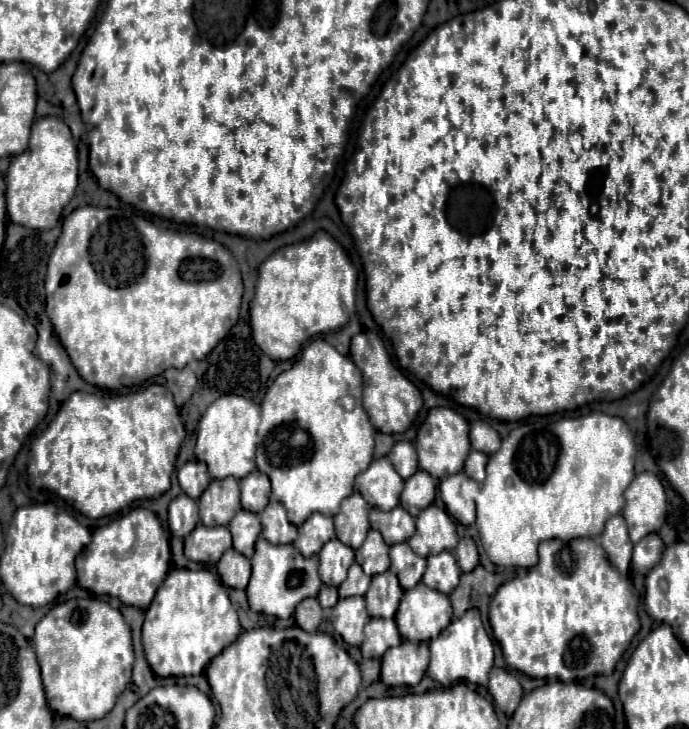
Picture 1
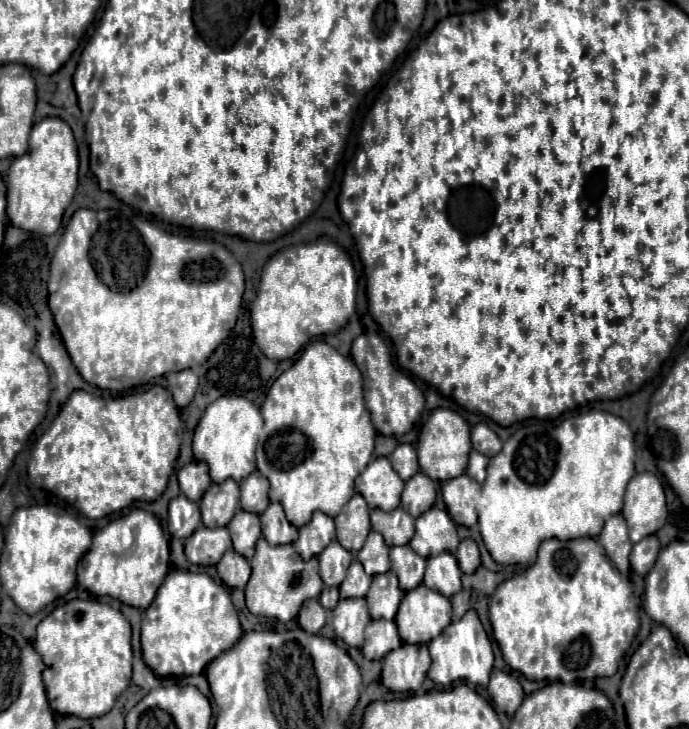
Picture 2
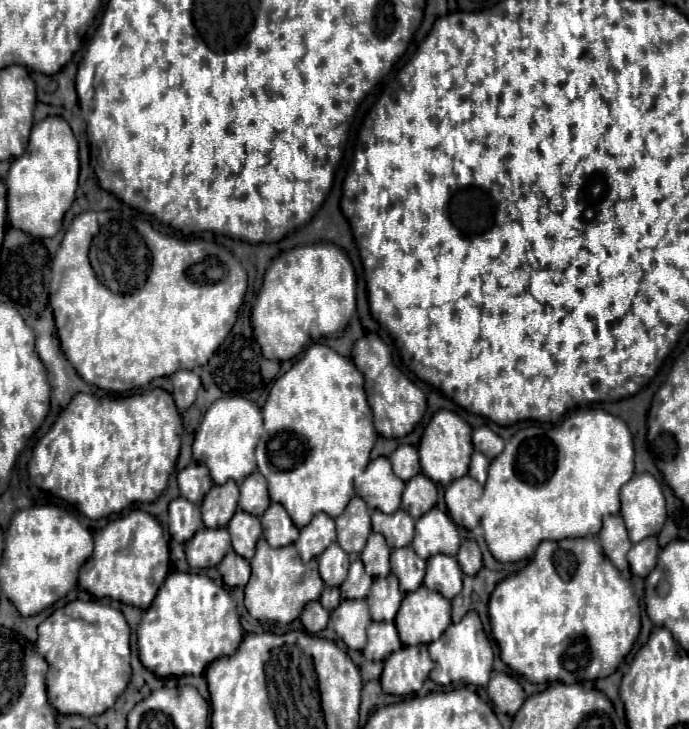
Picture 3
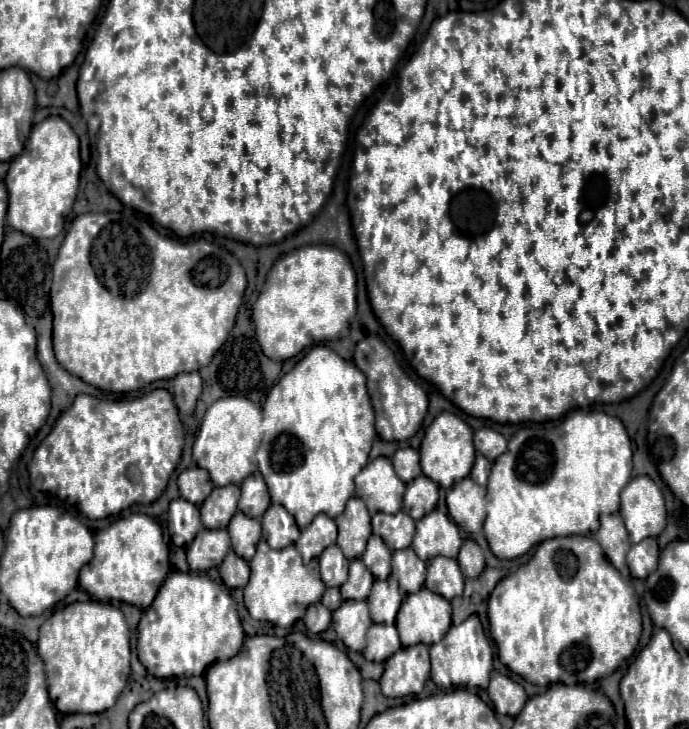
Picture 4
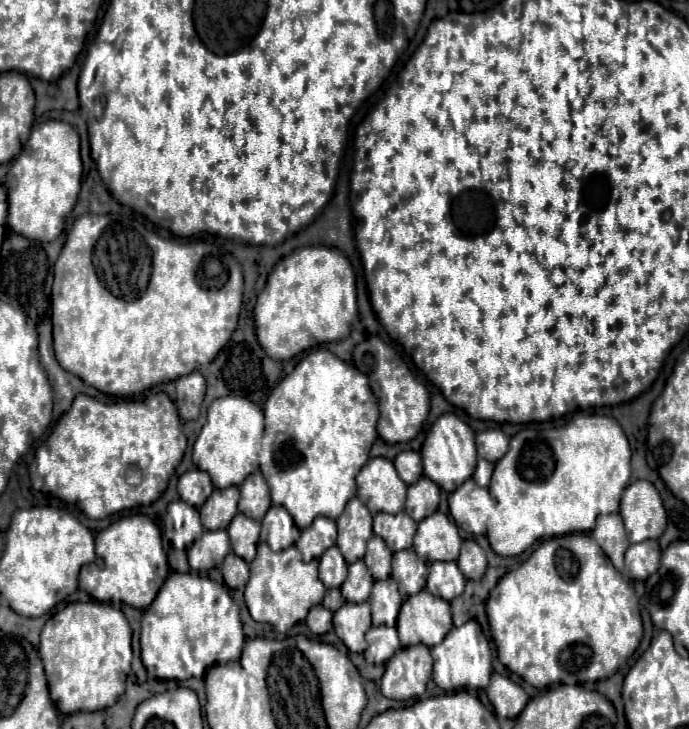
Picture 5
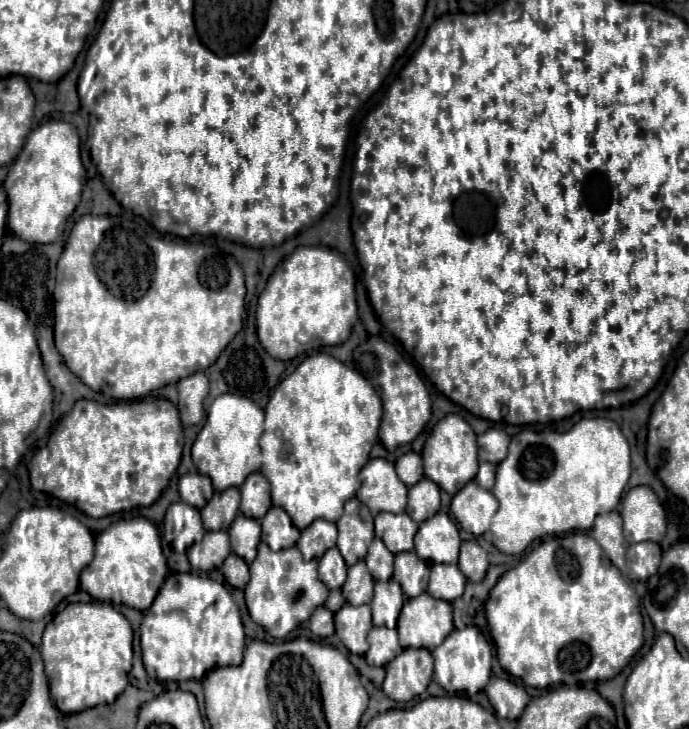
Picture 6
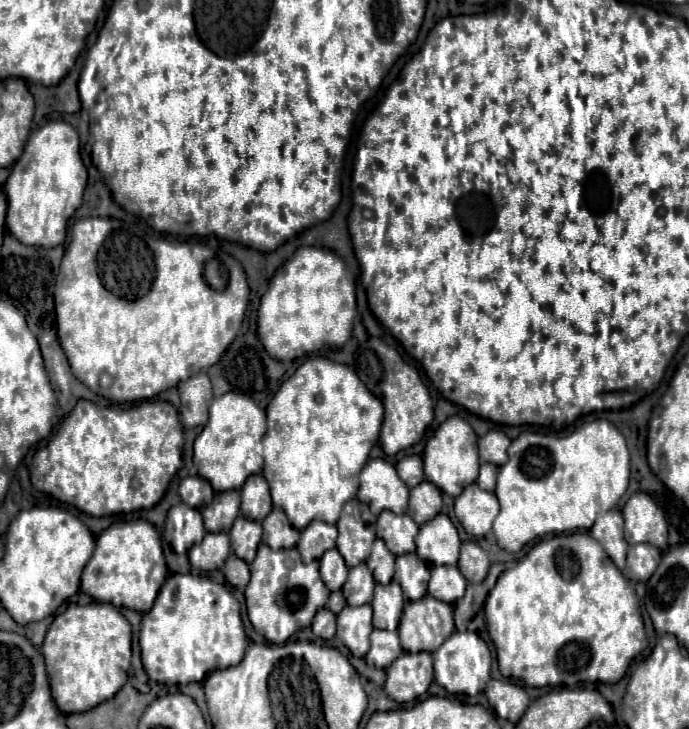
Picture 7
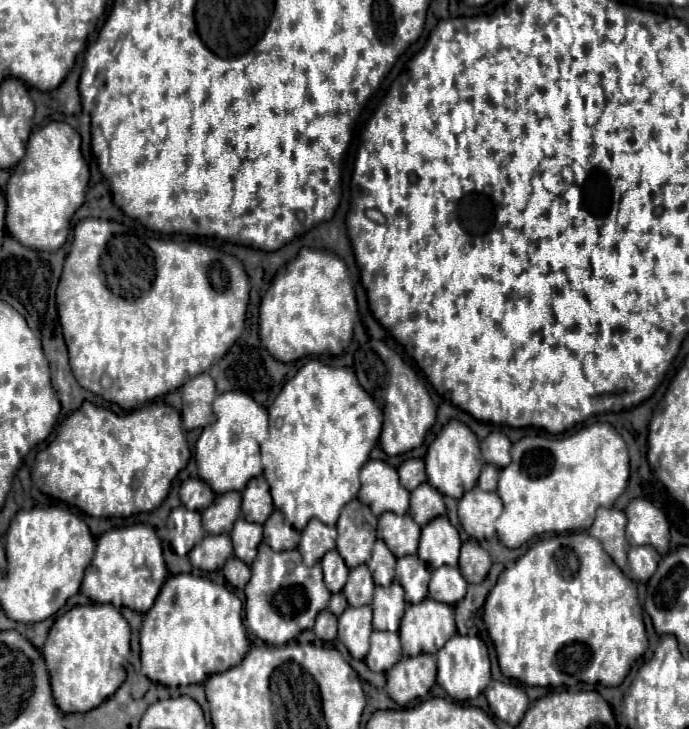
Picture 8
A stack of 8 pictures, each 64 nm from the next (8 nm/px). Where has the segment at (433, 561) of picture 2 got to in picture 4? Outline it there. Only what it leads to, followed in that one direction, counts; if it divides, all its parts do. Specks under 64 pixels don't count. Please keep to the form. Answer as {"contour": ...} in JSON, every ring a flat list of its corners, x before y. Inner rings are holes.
{"contour":[[434,558,428,562,428,576,426,576,426,588,444,596,446,600,452,600,456,596,462,596,464,592,464,574,460,572,460,566,454,558]]}

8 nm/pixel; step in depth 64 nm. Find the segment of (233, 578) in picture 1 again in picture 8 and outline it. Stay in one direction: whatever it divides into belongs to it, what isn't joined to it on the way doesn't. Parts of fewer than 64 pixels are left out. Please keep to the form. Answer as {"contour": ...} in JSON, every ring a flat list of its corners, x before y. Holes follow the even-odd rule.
{"contour":[[230,556,228,558,228,562,226,562,226,566,224,566,224,576,226,576,226,580,234,586,234,588,238,588,238,590,244,590,244,586,248,584,248,580,250,580,250,568,242,562,242,560,238,560,236,556]]}

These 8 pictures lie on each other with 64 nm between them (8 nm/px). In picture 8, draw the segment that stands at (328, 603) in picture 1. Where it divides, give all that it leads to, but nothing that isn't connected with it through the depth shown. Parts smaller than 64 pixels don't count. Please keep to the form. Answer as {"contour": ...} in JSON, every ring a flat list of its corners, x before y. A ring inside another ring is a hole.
{"contour":[[338,592,338,594,332,594,332,598,330,598,330,604,328,604,328,610,330,610,332,614,340,616,340,612,344,612,344,608,348,608,348,602,346,602,344,594,342,594,342,592]]}

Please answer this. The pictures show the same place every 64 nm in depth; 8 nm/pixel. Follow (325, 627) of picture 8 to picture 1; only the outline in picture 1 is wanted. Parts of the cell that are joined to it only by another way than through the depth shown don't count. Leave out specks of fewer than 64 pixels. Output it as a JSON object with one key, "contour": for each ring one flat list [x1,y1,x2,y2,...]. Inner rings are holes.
{"contour":[[308,598,308,600,302,600,294,612,294,618,296,618,296,624,306,630,306,632,316,632,320,622,322,622,322,608,318,604,316,598]]}

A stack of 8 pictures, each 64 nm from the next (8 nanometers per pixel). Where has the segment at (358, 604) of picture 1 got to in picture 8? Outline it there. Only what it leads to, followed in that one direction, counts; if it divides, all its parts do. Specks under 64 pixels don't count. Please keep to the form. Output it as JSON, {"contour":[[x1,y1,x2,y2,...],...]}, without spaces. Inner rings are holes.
{"contour":[[358,606,346,608,338,616,338,640,348,648,350,656,362,660,368,654,372,634,372,608]]}

